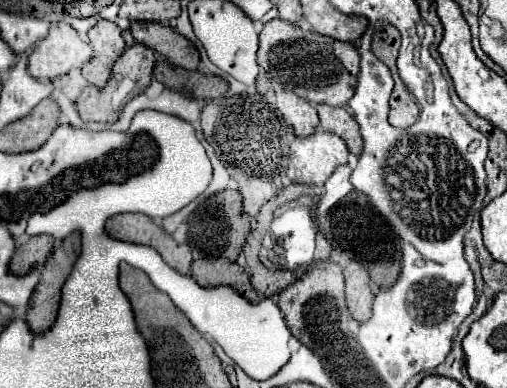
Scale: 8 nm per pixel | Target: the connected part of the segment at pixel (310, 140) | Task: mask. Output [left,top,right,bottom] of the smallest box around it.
[286,131,348,187]

